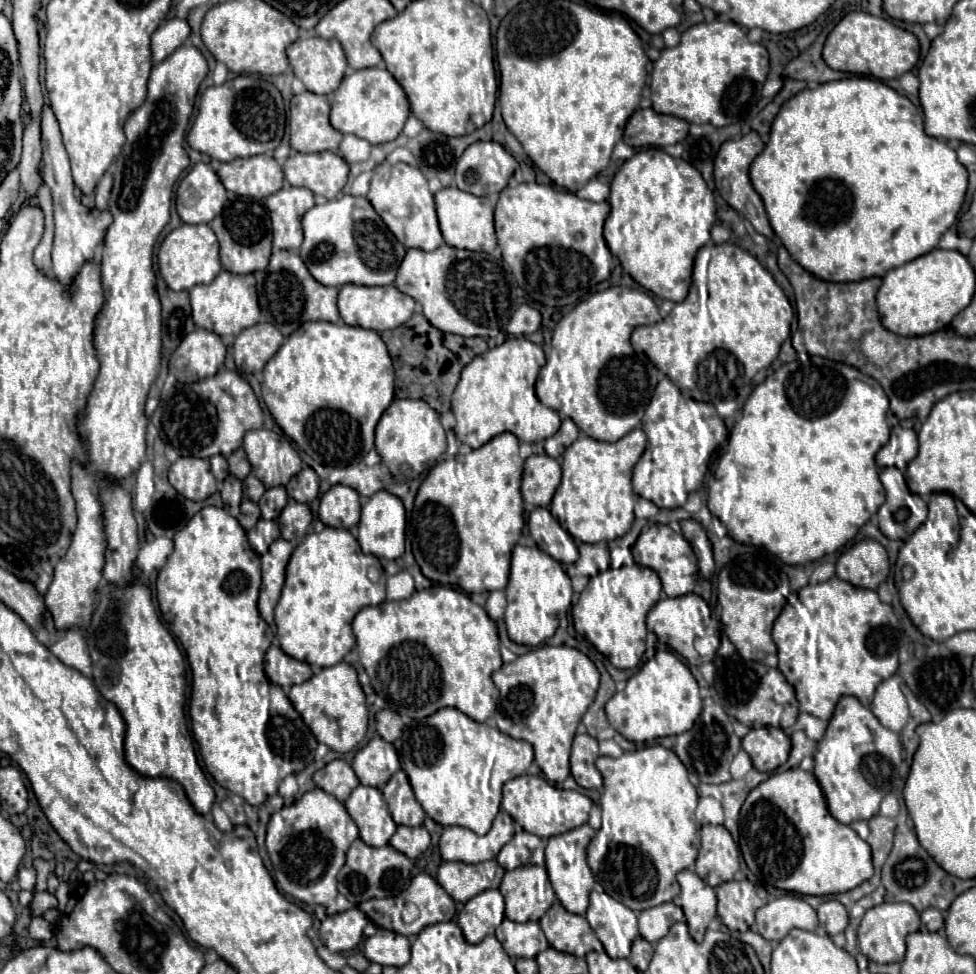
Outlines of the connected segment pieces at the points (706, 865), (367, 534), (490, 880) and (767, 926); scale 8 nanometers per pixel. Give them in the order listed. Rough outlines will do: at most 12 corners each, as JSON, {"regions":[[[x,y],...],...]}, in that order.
{"regions":[[[703,826],[697,874],[733,880],[739,850],[725,826]],[[377,492],[361,508],[359,546],[395,560],[405,544],[405,508]],[[497,860],[443,862],[437,882],[455,902],[499,888]],[[787,894],[757,910],[757,930],[779,942],[817,928],[817,912]]]}

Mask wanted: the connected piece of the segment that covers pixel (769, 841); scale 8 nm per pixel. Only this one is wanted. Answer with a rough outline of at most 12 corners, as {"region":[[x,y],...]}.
{"region":[[773,774],[739,832],[761,884],[803,896],[873,876],[815,776]]}

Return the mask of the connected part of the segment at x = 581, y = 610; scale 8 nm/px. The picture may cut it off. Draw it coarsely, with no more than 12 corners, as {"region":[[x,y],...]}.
{"region":[[651,568],[589,580],[575,630],[615,668],[645,654],[645,618],[661,596]]}

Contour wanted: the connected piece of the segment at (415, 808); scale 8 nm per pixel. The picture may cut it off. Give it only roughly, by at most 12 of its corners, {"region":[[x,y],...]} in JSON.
{"region":[[403,770],[383,786],[399,826],[421,826],[425,812]]}

